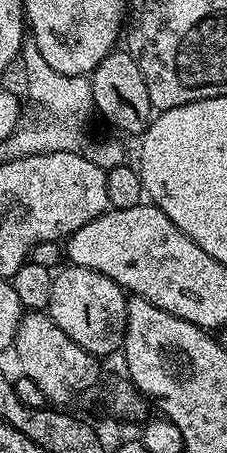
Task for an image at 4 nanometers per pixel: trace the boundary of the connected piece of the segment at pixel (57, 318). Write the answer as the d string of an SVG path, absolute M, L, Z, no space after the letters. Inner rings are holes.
M65 265L53 276L47 314L71 341L75 341L75 345L87 353L104 357L112 351L122 350L127 329L126 298L126 292L111 281L111 277L103 277L103 273L95 273L95 269Z

